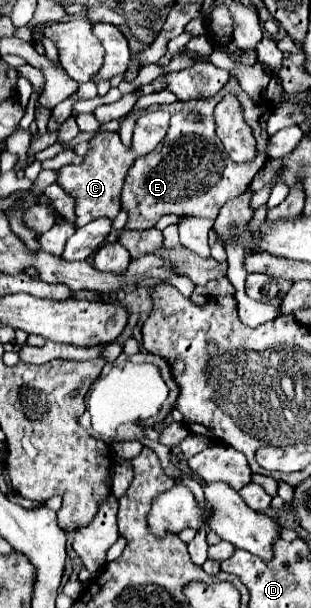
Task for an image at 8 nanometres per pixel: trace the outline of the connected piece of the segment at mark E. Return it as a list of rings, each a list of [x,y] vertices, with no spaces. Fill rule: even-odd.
[[[230,75],[229,82],[220,90],[217,96],[209,100],[189,100],[189,102],[175,102],[165,106],[171,114],[171,128],[167,132],[167,138],[147,156],[137,158],[123,184],[121,192],[121,206],[129,210],[129,222],[127,230],[145,230],[153,228],[155,222],[163,214],[177,214],[177,216],[201,216],[215,220],[219,214],[219,208],[249,190],[255,174],[267,164],[269,160],[269,134],[265,130],[267,120],[273,112],[271,104],[255,102],[240,88],[234,75]],[[234,93],[237,96],[243,110],[245,120],[253,128],[255,140],[257,140],[257,160],[249,164],[237,164],[229,158],[229,154],[223,150],[221,140],[217,138],[213,130],[213,106],[226,96]],[[189,114],[197,114],[199,120],[189,120]]]

